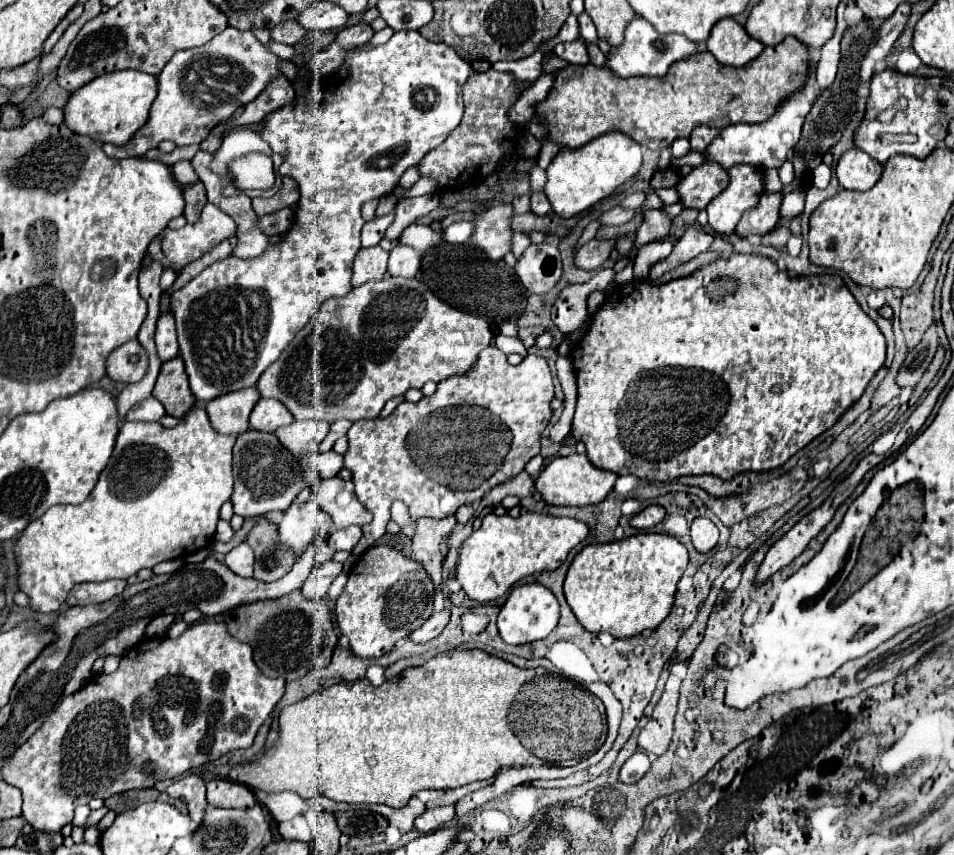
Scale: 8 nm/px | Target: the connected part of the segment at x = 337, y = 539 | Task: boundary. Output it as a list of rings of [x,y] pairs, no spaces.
[[[349,526],[349,528],[343,528],[343,530],[333,530],[329,534],[329,540],[327,544],[333,548],[333,550],[353,550],[355,544],[359,542],[361,538],[361,528],[359,526]]]

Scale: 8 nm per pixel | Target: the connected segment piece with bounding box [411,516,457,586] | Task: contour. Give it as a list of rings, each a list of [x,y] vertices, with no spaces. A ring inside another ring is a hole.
[[[447,516],[441,520],[435,520],[435,518],[417,520],[417,532],[413,536],[411,558],[429,572],[435,586],[439,586],[439,582],[441,582],[441,562],[443,562],[439,544],[441,544],[443,536],[451,534],[455,524],[457,524],[455,516]]]

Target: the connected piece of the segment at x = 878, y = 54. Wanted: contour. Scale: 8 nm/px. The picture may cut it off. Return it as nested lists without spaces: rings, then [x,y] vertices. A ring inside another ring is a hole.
[[[901,4],[893,12],[893,16],[889,16],[889,20],[885,20],[885,24],[881,26],[881,30],[877,34],[875,44],[871,46],[871,50],[863,58],[863,64],[861,64],[861,80],[869,80],[875,74],[877,64],[891,52],[895,40],[901,36],[903,28],[905,28],[905,24],[909,20],[909,14],[911,14],[911,4]]]

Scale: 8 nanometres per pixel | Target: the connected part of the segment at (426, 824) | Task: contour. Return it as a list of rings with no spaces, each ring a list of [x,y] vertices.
[[[455,806],[431,808],[431,810],[425,810],[421,816],[417,816],[415,830],[419,830],[419,832],[433,832],[433,830],[443,828],[453,818],[455,818]]]

